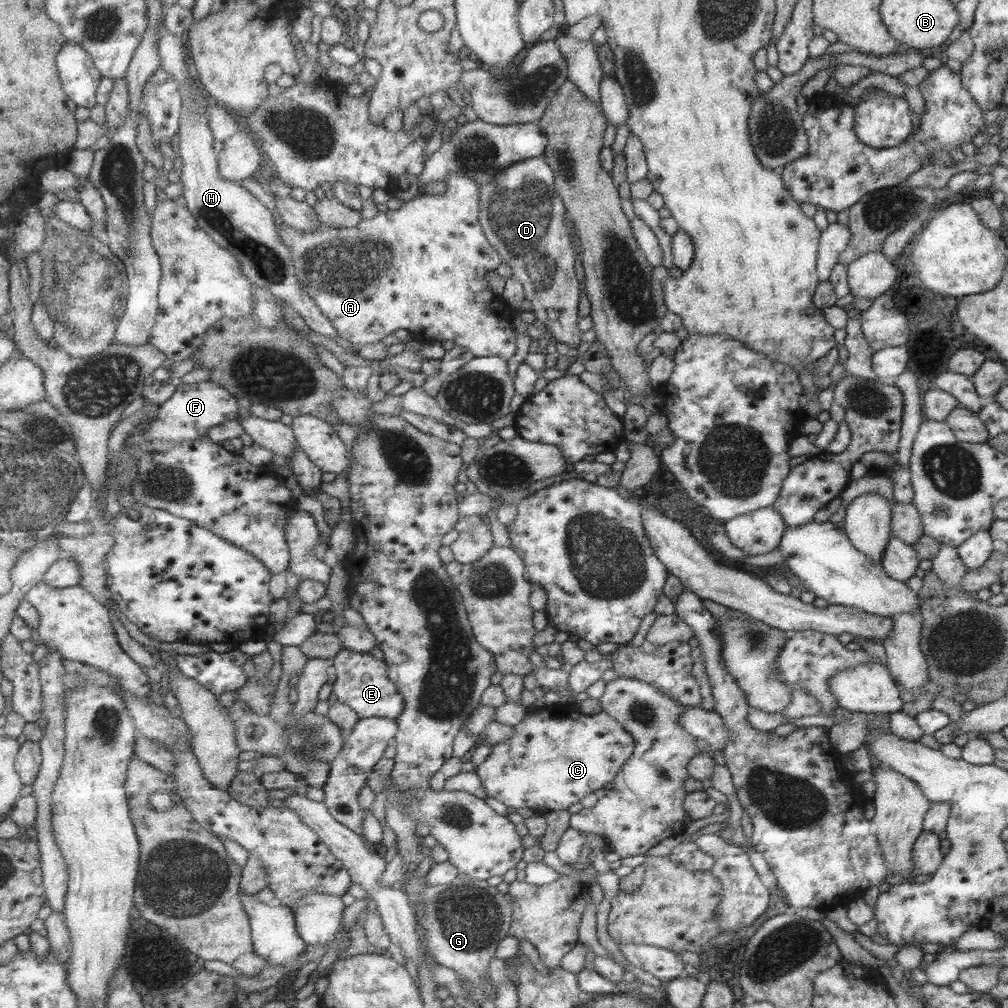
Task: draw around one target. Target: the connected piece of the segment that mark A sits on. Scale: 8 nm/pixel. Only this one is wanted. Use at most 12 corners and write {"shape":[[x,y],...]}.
{"shape":[[481,186],[284,226],[339,336],[517,352]]}

